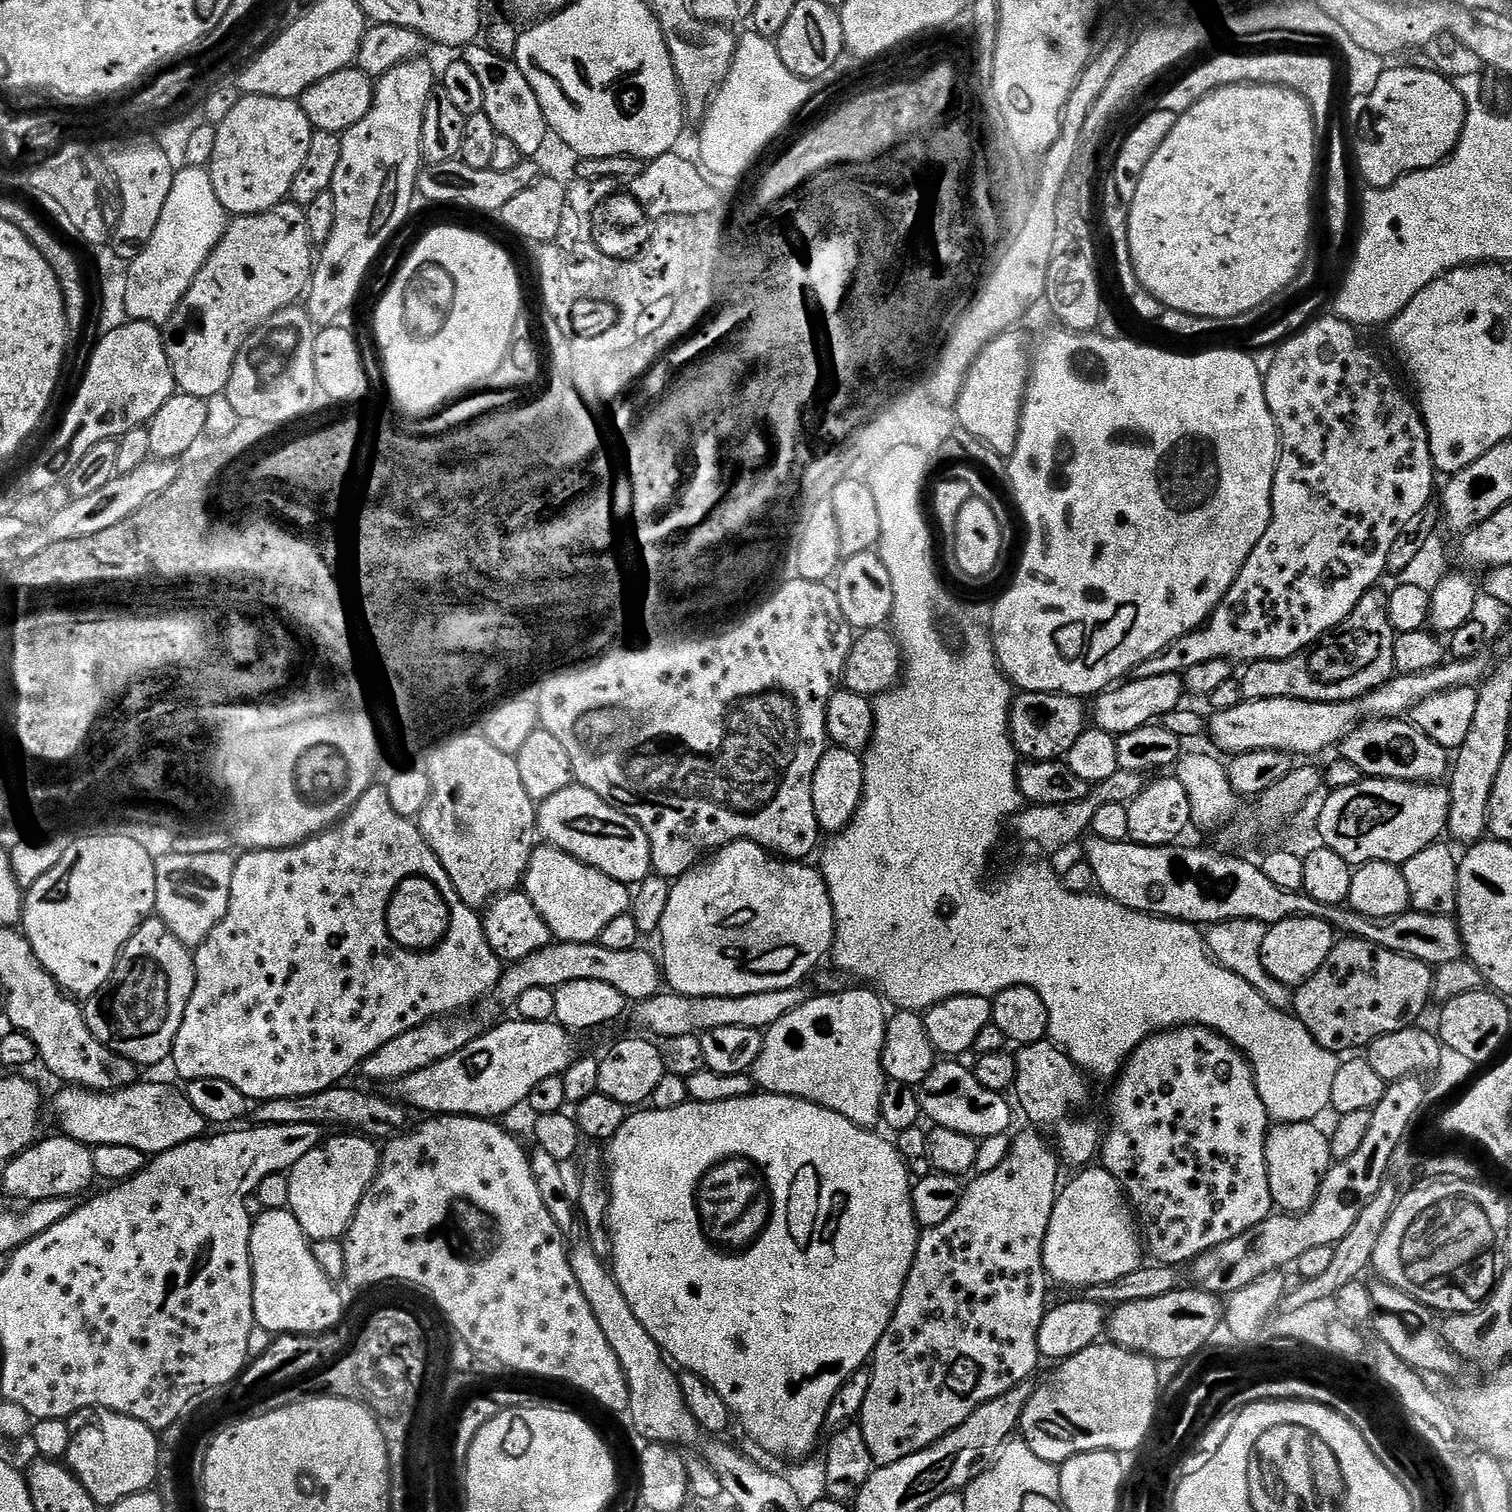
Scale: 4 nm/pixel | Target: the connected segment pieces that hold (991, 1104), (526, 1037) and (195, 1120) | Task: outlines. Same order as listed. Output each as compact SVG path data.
M952 1058L932 1067L930 1074L926 1074L926 1078L918 1085L918 1093L920 1111L933 1120L931 1123L935 1127L966 1134L977 1142L994 1138L994 1134L1007 1133L1012 1124L1013 1105L1009 1097L994 1090L986 1090L986 1086L978 1082L971 1067L963 1068L960 1062Z
M519 1018L511 1019L486 1033L479 1033L462 1050L395 1081L395 1099L411 1109L428 1112L424 1114L474 1116L491 1120L500 1118L496 1116L502 1116L520 1104L522 1106L530 1091L534 1090L543 1078L563 1075L578 1058L575 1042L577 1039L554 1020L536 1023Z
M137 1082L117 1092L88 1092L75 1086L61 1089L52 1100L59 1131L92 1148L134 1146L134 1150L153 1157L174 1150L174 1146L201 1139L206 1132L206 1121L190 1106L187 1095L168 1084Z

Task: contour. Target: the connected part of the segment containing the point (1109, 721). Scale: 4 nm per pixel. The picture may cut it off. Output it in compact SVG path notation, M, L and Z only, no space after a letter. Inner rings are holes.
M1158 674L1158 678L1129 679L1095 697L1096 705L1091 705L1090 720L1095 727L1106 730L1106 734L1119 738L1130 734L1130 730L1159 721L1161 717L1179 709L1185 703L1183 700L1186 700L1183 675Z

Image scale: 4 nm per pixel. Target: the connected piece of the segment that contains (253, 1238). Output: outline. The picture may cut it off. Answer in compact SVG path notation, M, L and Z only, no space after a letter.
M287 1208L264 1210L253 1219L250 1230L250 1262L252 1263L252 1285L254 1286L254 1314L256 1324L271 1334L323 1334L335 1329L346 1315L346 1304L340 1297L337 1285L318 1266L312 1253L308 1235L298 1226L298 1218Z

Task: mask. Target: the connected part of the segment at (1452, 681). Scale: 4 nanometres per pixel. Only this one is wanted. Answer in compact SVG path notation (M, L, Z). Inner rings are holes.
M1484 658L1475 660L1452 660L1437 666L1434 670L1426 670L1417 676L1393 675L1388 683L1381 688L1376 688L1373 692L1367 692L1364 696L1359 696L1357 700L1343 700L1337 704L1319 704L1309 700L1291 700L1290 698L1266 698L1265 700L1244 700L1234 710L1222 710L1212 712L1206 724L1207 735L1212 735L1212 740L1221 748L1228 752L1229 757L1241 756L1247 752L1257 752L1258 750L1274 750L1275 752L1286 752L1293 757L1316 756L1319 752L1324 752L1327 748L1335 749L1340 741L1345 740L1349 733L1363 724L1365 720L1394 720L1404 718L1411 713L1413 708L1428 700L1431 696L1439 696L1442 692L1451 692L1454 688L1470 688L1479 685L1481 681L1489 675L1490 667Z

